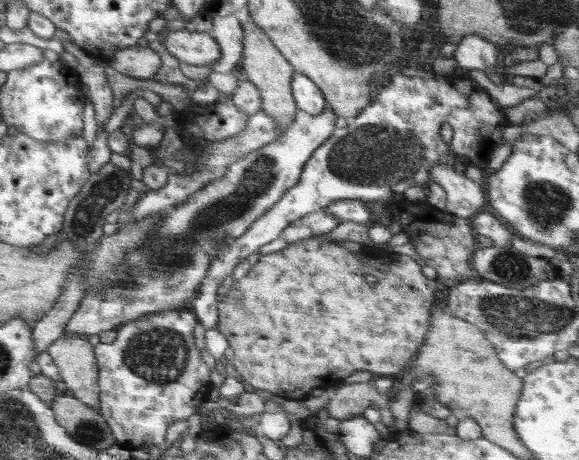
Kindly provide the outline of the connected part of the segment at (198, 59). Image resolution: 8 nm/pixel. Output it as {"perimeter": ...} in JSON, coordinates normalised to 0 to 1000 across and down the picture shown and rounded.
{"perimeter":[[[307,61],[283,70],[276,91],[290,117],[318,139],[359,141],[383,124],[385,104],[373,91],[370,76],[359,70]]]}

